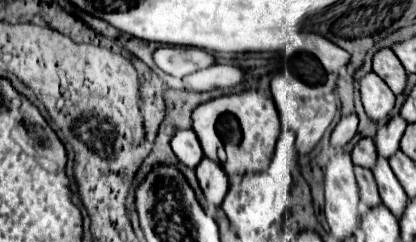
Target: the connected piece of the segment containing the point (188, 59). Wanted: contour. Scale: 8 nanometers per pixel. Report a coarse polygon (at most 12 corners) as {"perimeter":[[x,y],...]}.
{"perimeter":[[162,46],[154,62],[184,78],[212,66],[214,54],[192,46]]}

